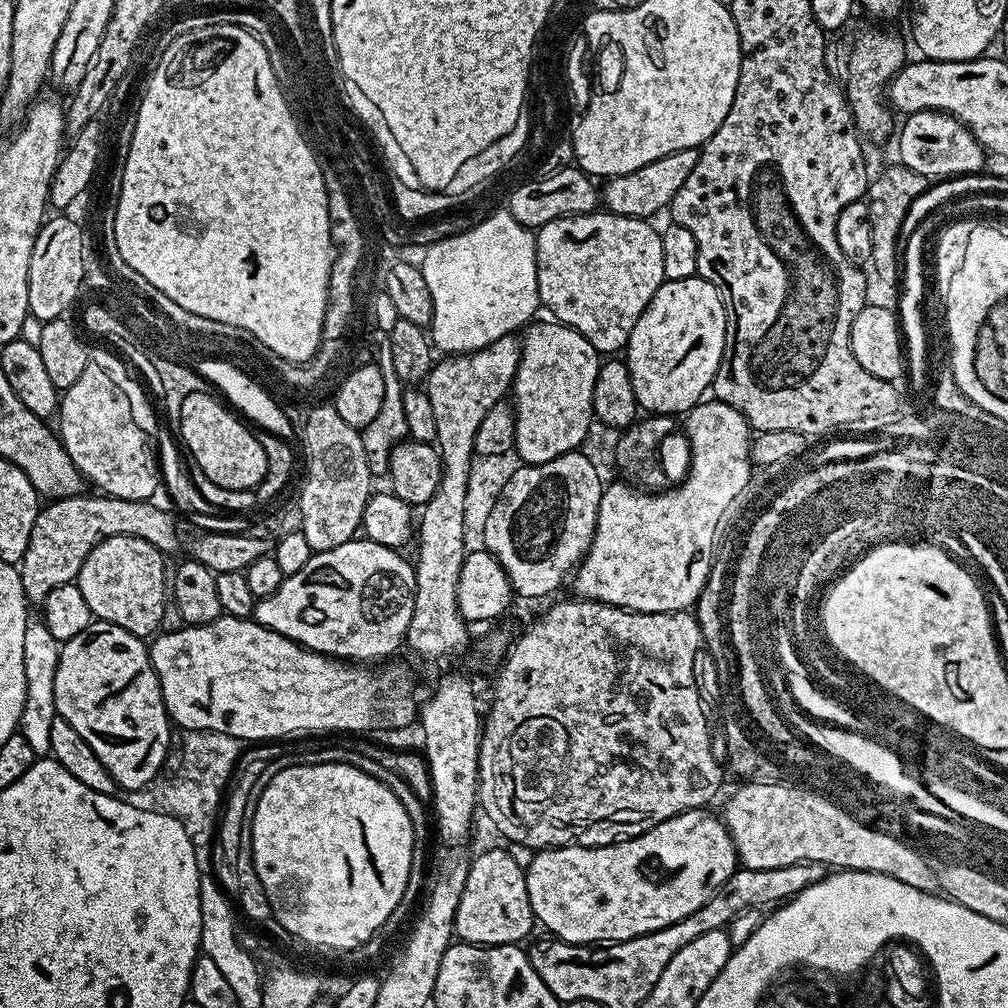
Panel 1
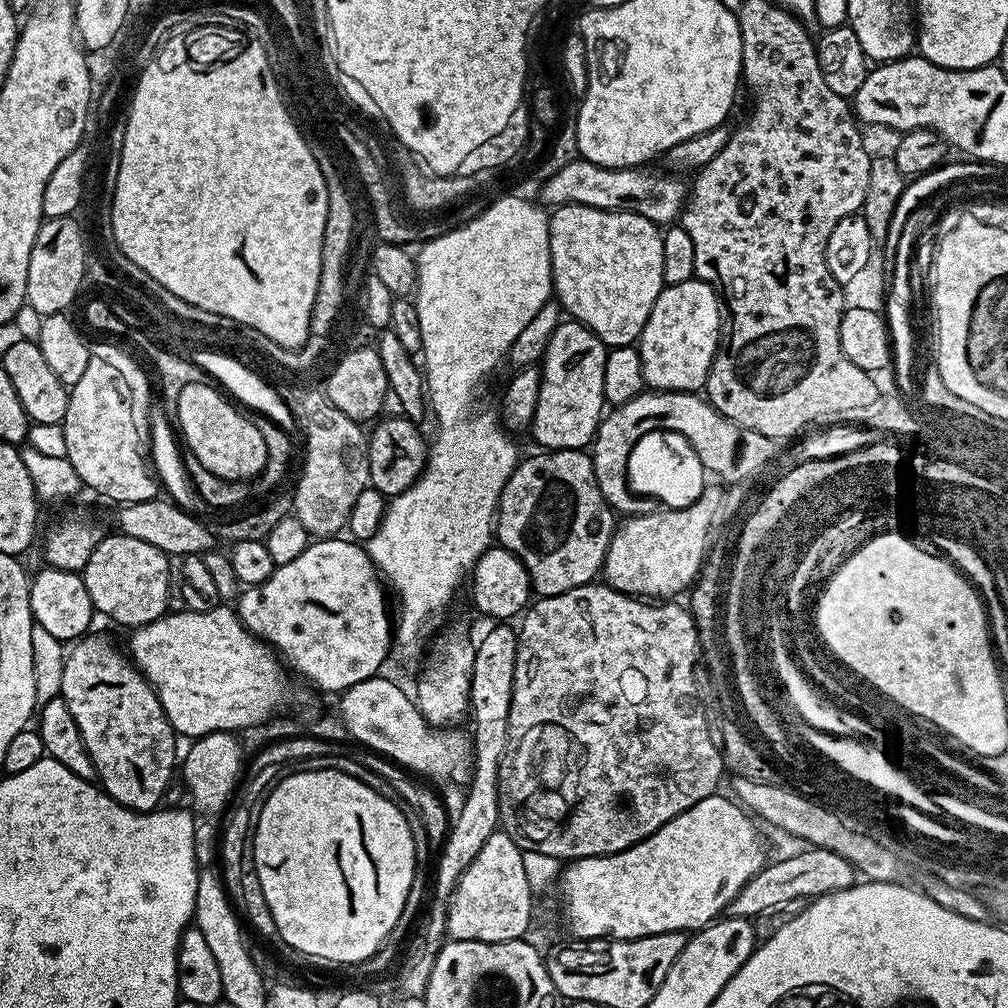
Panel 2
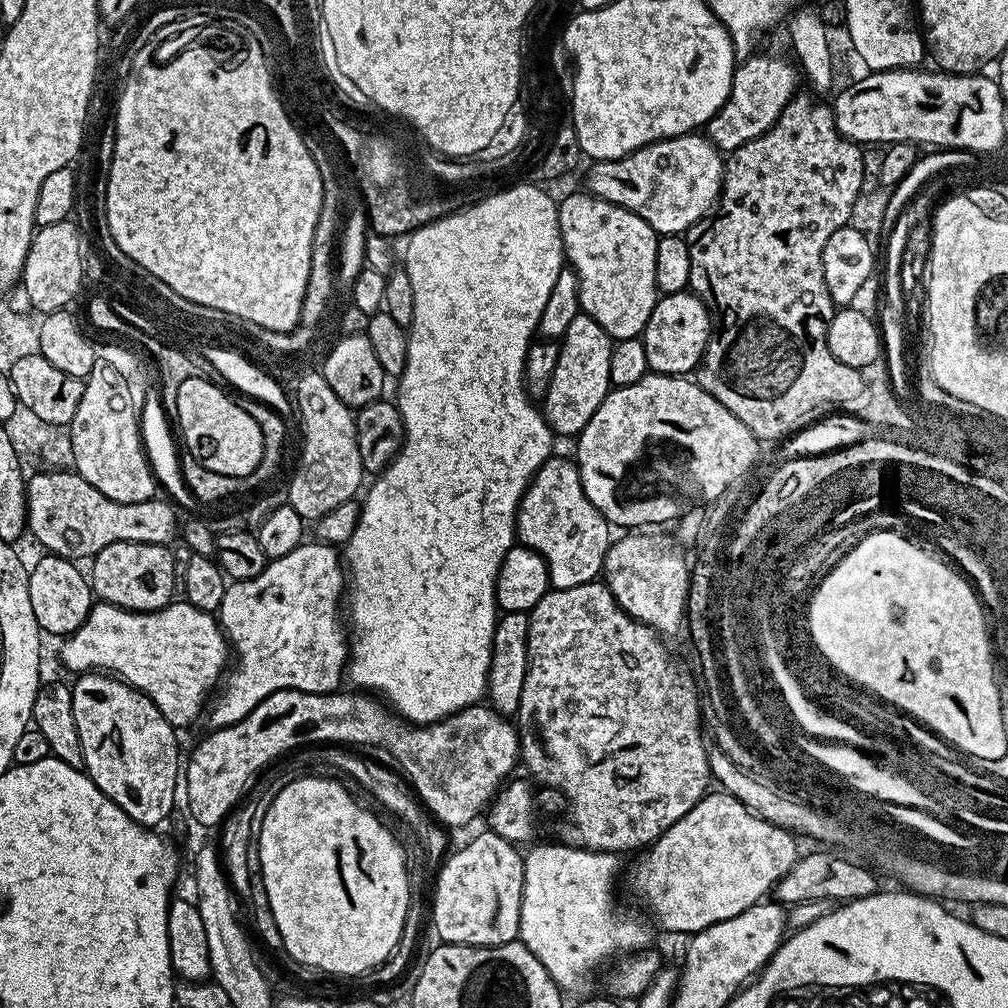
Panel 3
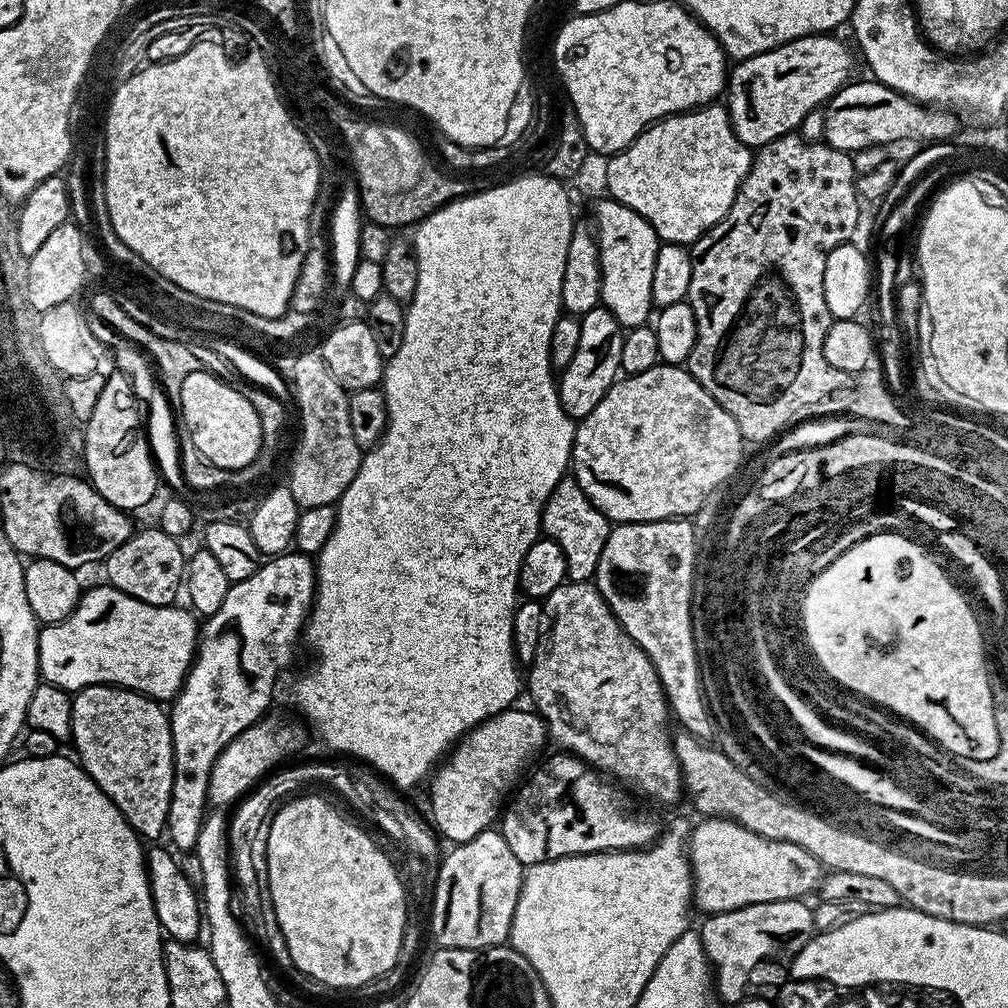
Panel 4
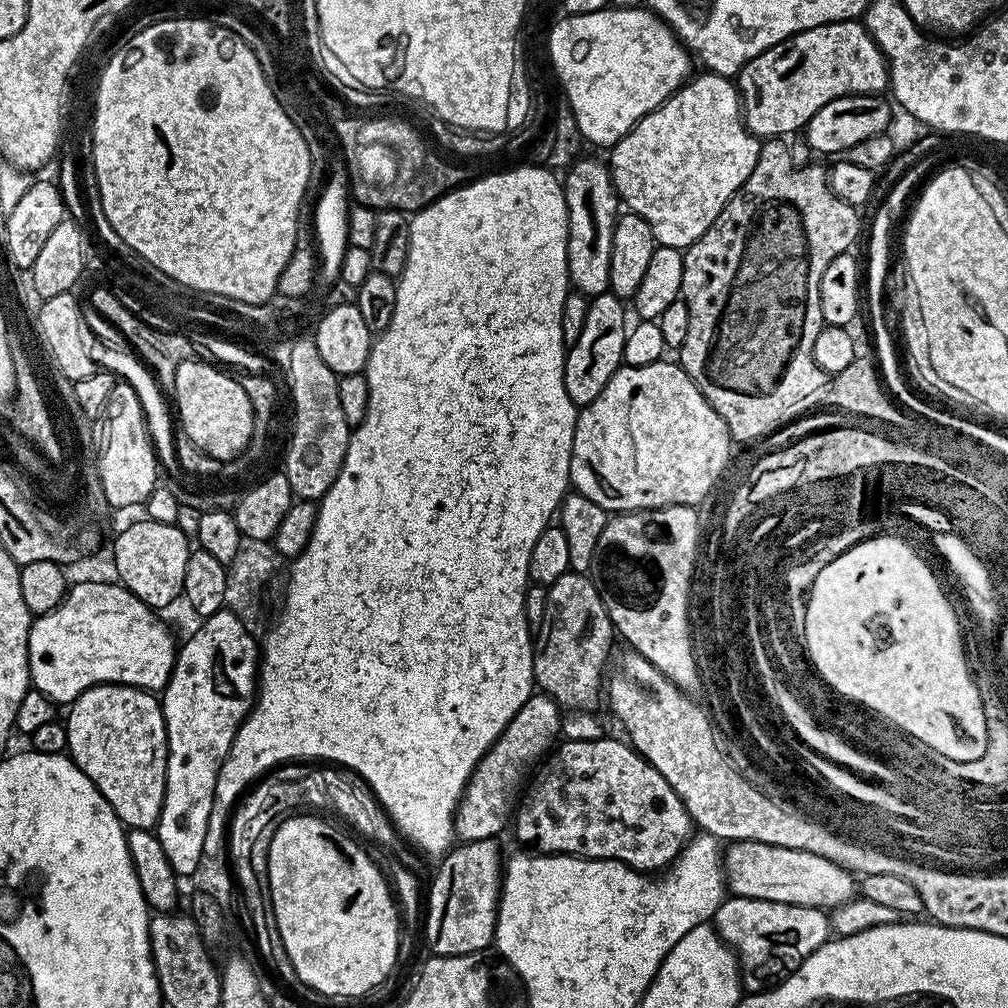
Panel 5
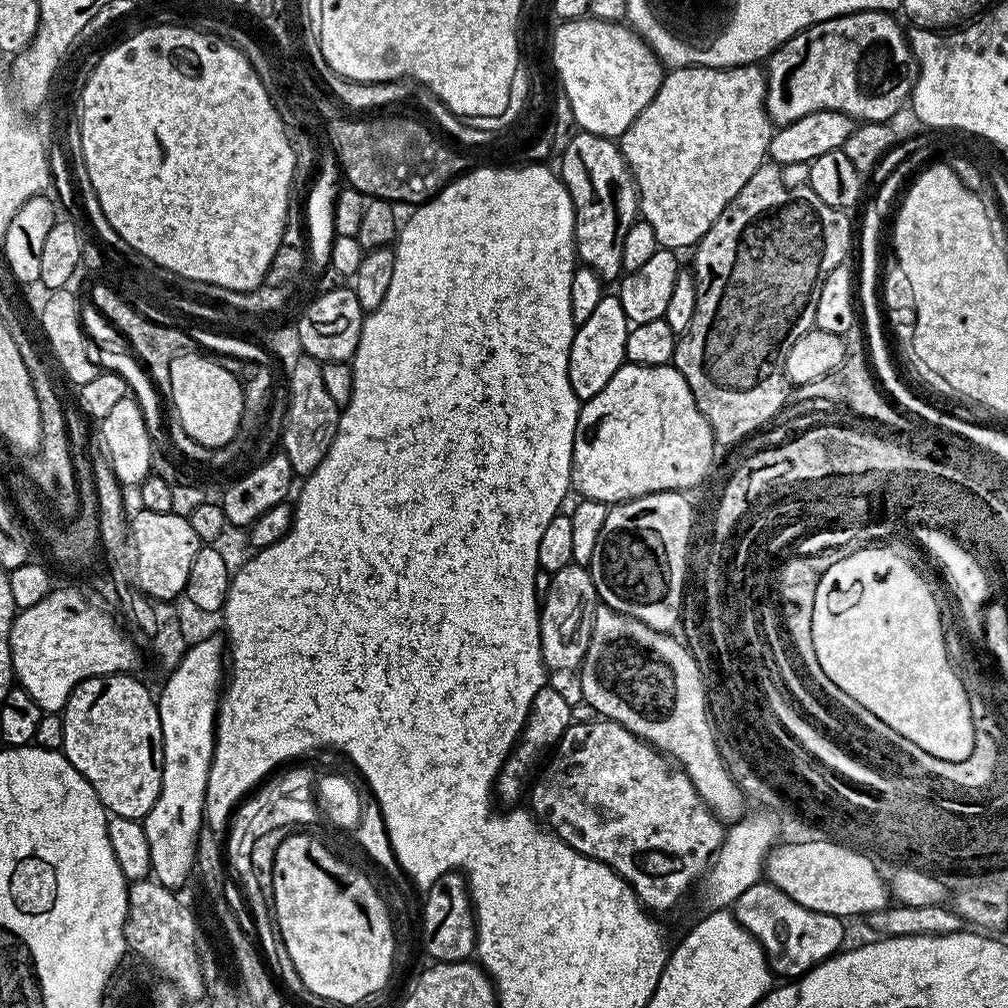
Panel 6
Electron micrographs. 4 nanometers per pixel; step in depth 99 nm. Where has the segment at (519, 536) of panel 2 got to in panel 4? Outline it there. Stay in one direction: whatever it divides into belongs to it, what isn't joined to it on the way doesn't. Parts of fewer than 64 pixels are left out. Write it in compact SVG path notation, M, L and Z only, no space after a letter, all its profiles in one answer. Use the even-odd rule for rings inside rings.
M565 478L554 486L540 519L543 535L562 546L566 558L567 579L572 582L588 582L596 575L599 555L606 544L610 521L593 506L590 498L576 484L575 479Z

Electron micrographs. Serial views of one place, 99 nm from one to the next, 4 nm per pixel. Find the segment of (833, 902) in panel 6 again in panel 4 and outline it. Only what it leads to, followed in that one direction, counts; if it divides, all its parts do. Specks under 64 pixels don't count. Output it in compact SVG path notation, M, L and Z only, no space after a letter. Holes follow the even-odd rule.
M704 818L701 824L691 829L688 838L688 862L692 866L692 891L694 904L704 914L729 912L751 904L765 904L779 900L799 900L807 897L807 892L815 893L822 879L822 865L802 846L790 842L767 840L754 830L746 830L733 820L723 818Z

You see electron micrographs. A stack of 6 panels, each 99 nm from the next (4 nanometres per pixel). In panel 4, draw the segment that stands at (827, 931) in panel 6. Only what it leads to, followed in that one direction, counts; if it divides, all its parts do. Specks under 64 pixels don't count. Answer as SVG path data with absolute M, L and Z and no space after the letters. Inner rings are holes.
M799 899L751 904L750 906L742 906L738 910L711 913L705 919L708 921L702 926L699 925L700 941L704 947L704 952L708 955L708 962L714 973L714 992L725 1005L736 1006L745 999L747 992L744 991L748 988L748 979L751 978L752 971L763 960L772 960L775 956L782 955L783 952L788 958L797 956L802 950L802 946L806 946L806 942L812 939L814 935L812 908L809 905L804 905L804 903L803 899Z

